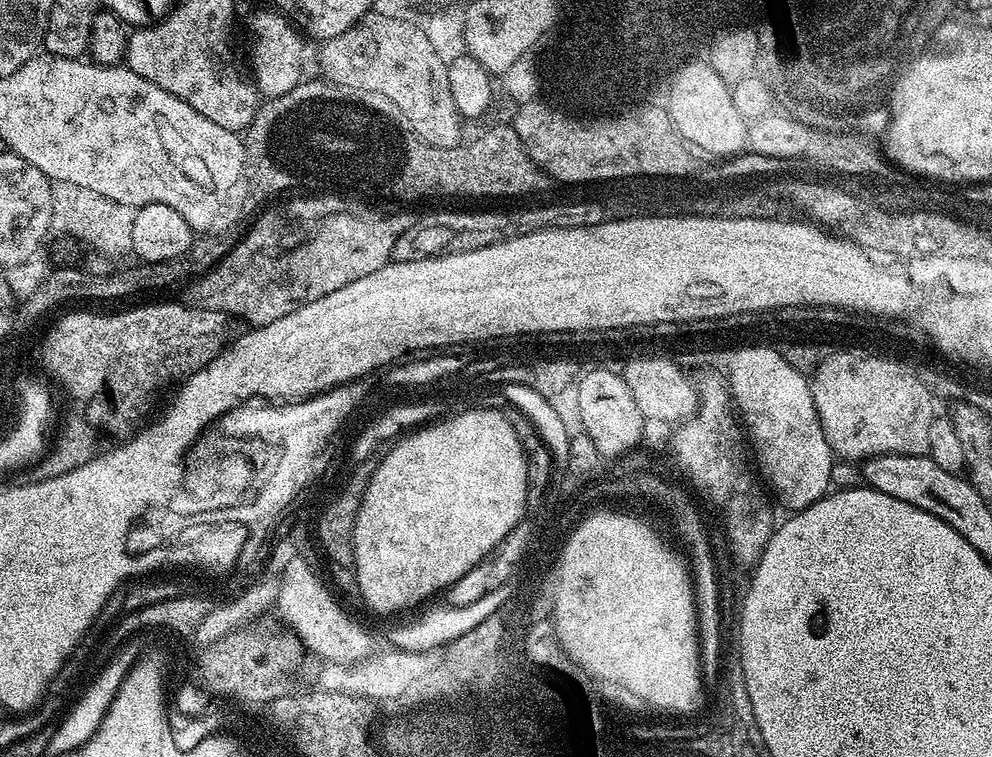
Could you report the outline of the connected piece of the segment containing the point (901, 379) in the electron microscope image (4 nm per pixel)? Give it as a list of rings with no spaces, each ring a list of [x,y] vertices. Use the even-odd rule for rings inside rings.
[[[841,350],[838,354],[825,355],[816,365],[811,377],[812,397],[826,442],[841,461],[863,462],[884,452],[926,456],[930,452],[928,429],[928,395],[900,364],[872,359],[872,356],[850,354]]]

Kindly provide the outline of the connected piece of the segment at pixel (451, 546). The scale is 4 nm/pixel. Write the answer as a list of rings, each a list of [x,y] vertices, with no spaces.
[[[482,406],[476,413],[468,408],[462,410],[457,416],[450,417],[449,420],[439,420],[425,423],[423,426],[409,431],[403,439],[393,443],[385,451],[384,460],[378,465],[376,473],[370,478],[367,488],[359,499],[359,508],[356,511],[356,520],[353,523],[352,538],[356,584],[360,587],[361,598],[374,611],[381,612],[384,616],[390,615],[391,612],[404,612],[407,608],[414,607],[419,600],[434,595],[435,592],[443,593],[472,567],[485,558],[492,556],[501,540],[507,540],[513,535],[512,527],[519,522],[520,515],[526,512],[526,466],[524,465],[526,457],[520,439],[514,434],[507,415],[503,411],[501,413],[495,412],[494,409],[488,408],[488,406]]]

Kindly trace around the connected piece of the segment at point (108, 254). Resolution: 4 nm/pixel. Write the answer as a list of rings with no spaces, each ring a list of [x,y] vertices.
[[[75,180],[53,183],[52,189],[48,191],[48,200],[48,224],[45,224],[43,245],[51,245],[52,238],[58,231],[70,230],[88,240],[94,248],[94,268],[110,268],[112,264],[108,262],[118,262],[122,254],[126,254],[126,250],[132,247],[133,224],[138,210],[136,206],[116,200],[113,196],[106,196],[91,185],[78,184]]]

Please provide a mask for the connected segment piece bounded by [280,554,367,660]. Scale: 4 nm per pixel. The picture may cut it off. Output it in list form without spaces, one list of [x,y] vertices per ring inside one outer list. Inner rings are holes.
[[[300,554],[286,572],[280,597],[284,602],[282,606],[285,616],[296,624],[308,644],[324,656],[330,656],[334,660],[354,660],[354,656],[362,656],[360,650],[364,648],[367,638],[358,630],[360,622],[355,617],[350,618],[345,610],[340,608],[333,594],[318,578],[307,560],[309,559],[305,555]]]

